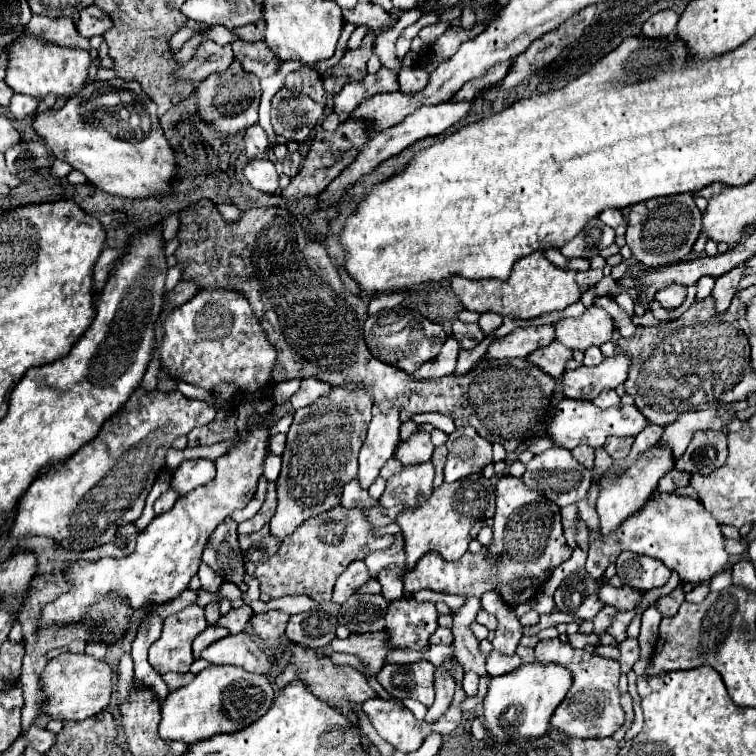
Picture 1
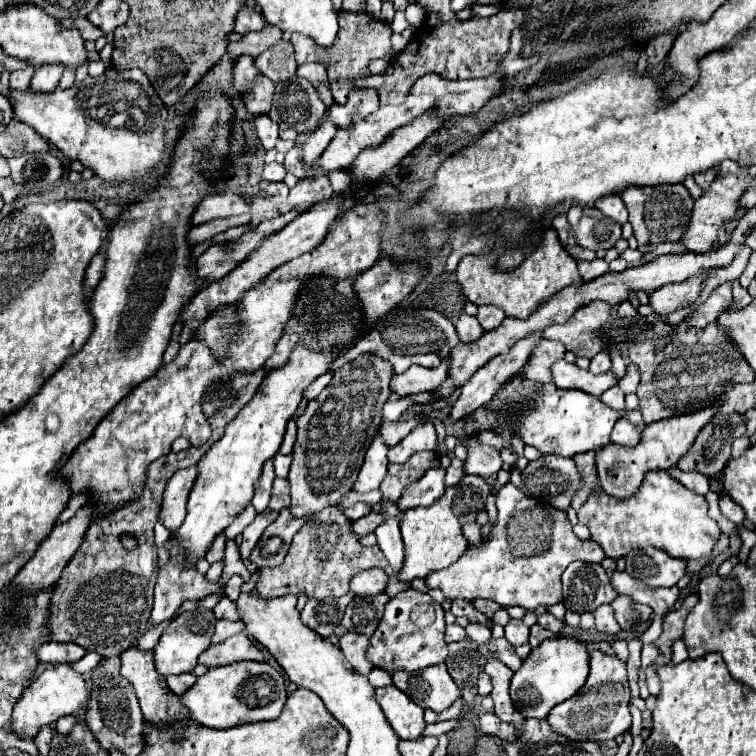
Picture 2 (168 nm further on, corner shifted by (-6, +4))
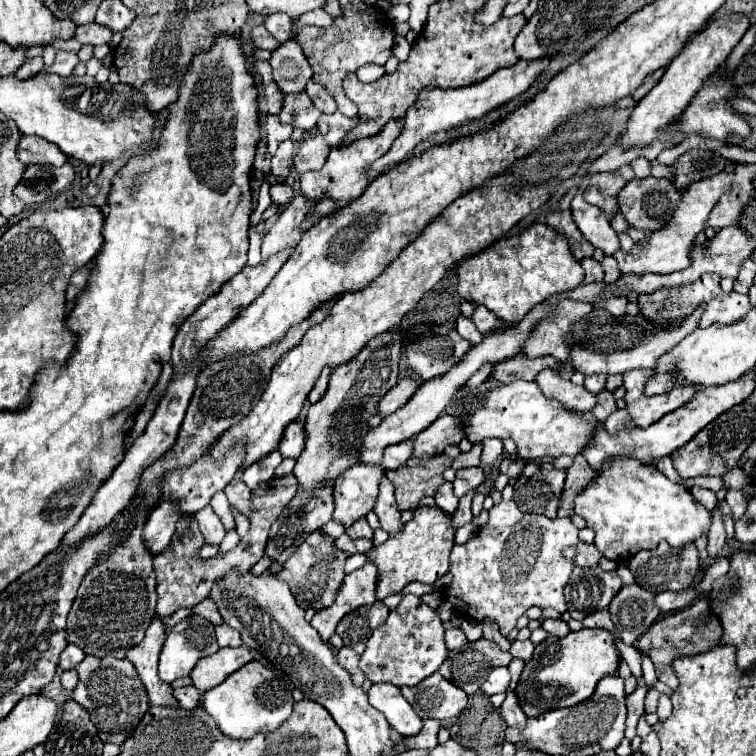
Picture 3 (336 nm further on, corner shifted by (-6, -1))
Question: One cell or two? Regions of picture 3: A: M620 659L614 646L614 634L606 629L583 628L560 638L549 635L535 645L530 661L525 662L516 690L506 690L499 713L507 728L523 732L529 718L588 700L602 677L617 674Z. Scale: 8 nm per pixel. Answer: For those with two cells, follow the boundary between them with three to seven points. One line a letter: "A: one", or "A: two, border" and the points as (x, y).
A: two, border (515, 691), (519, 706), (528, 718)

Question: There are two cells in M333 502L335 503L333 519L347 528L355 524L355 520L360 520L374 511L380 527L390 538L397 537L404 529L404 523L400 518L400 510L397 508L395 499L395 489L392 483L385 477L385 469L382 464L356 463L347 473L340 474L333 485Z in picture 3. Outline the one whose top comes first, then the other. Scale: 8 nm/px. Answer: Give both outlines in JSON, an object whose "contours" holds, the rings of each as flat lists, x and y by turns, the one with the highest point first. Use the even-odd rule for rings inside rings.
{"contours":[[[356,463,333,485,333,519,347,528,374,510,385,469,382,464]],[[385,476,381,478,378,500,373,511,380,521,381,529,390,535,390,538,397,537,404,529,401,512,397,508,394,486]]]}

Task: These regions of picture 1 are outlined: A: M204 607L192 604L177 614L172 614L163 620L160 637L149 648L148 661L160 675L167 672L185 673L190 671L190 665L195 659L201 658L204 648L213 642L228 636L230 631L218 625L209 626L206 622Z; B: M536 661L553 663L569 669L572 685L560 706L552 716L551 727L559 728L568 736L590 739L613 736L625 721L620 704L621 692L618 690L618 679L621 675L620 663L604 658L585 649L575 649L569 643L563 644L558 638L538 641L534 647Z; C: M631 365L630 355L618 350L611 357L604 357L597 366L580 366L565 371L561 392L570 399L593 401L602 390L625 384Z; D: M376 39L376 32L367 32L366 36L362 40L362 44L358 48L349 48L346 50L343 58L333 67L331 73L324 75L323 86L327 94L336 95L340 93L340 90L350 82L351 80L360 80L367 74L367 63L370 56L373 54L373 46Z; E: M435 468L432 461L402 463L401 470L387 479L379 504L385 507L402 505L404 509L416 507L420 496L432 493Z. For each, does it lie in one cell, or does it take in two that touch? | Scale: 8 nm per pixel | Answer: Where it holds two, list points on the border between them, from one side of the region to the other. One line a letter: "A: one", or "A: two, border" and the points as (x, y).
A: two, border (208, 625), (192, 641), (191, 650), (195, 658)
B: one
C: one
D: one
E: one

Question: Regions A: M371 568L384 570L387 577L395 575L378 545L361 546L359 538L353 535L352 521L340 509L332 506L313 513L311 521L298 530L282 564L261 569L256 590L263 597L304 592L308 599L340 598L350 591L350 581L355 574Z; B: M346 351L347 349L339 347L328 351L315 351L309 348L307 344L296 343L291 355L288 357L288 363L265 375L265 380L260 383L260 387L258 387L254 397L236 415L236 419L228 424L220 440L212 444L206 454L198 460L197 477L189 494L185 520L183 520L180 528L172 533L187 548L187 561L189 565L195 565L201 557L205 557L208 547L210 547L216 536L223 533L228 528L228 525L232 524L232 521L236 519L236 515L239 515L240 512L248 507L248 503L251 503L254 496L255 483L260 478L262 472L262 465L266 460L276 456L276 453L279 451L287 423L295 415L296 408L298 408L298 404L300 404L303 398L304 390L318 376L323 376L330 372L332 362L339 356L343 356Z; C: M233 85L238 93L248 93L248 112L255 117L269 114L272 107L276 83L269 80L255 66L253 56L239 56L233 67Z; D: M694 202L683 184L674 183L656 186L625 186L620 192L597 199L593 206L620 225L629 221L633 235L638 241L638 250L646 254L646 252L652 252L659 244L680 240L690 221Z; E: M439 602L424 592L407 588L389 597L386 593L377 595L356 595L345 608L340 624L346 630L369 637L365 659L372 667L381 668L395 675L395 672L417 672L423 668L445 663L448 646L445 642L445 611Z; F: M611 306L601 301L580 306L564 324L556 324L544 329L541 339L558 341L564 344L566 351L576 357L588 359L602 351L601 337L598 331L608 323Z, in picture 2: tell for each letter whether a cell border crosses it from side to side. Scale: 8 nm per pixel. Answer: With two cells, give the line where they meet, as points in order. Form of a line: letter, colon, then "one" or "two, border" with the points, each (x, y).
A: one
B: one
C: one
D: two, border (618, 192), (628, 212), (628, 220)
E: two, border (391, 597), (385, 604), (383, 613), (371, 637)
F: one

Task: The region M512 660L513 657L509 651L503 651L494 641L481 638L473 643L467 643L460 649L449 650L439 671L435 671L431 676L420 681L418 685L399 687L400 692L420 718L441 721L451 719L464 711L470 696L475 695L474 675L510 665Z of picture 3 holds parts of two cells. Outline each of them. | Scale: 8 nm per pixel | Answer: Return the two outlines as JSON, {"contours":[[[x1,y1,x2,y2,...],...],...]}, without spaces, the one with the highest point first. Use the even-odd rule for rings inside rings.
{"contours":[[[481,638,460,649,449,650,439,673,447,681,463,689,470,698,475,695,474,675,510,665,512,660,509,651,503,651,494,641]],[[435,671,418,685,399,688,401,695,422,719,443,721,456,717,464,711,469,699,463,689,447,681,439,671]]]}

